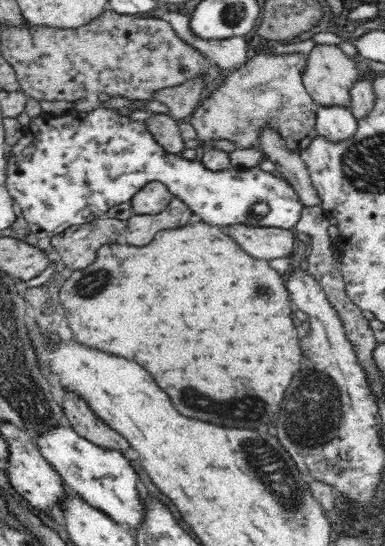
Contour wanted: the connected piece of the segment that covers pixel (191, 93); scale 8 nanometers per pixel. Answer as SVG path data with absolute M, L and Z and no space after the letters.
M195 76L181 85L159 89L152 100L165 104L169 108L168 114L165 115L179 120L191 114L200 105L203 89L205 89L203 76Z

